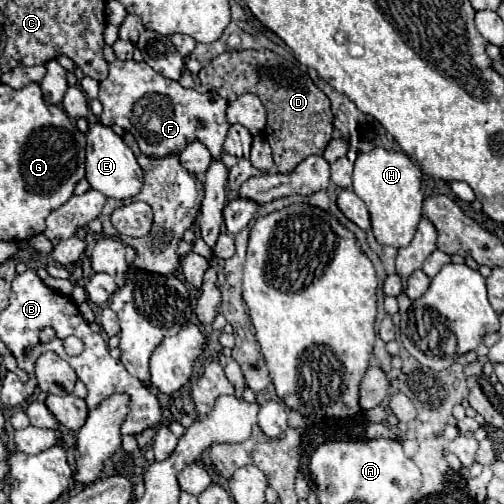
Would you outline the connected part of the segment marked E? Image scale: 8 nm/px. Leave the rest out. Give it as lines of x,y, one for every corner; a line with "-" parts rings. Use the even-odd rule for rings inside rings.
100,121
90,123
86,133
86,181
92,189
118,201
134,197
142,187
142,171
136,163
134,153
122,141
122,137
112,131
112,127
102,125

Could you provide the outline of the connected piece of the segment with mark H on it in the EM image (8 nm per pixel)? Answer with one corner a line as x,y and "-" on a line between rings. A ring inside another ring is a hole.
376,147
368,153
358,155
354,163
352,181
354,193
364,201
364,205
370,211
376,241
380,245
390,245
394,249
408,247
422,219
422,201
424,201
424,193
420,193
422,171
404,153

